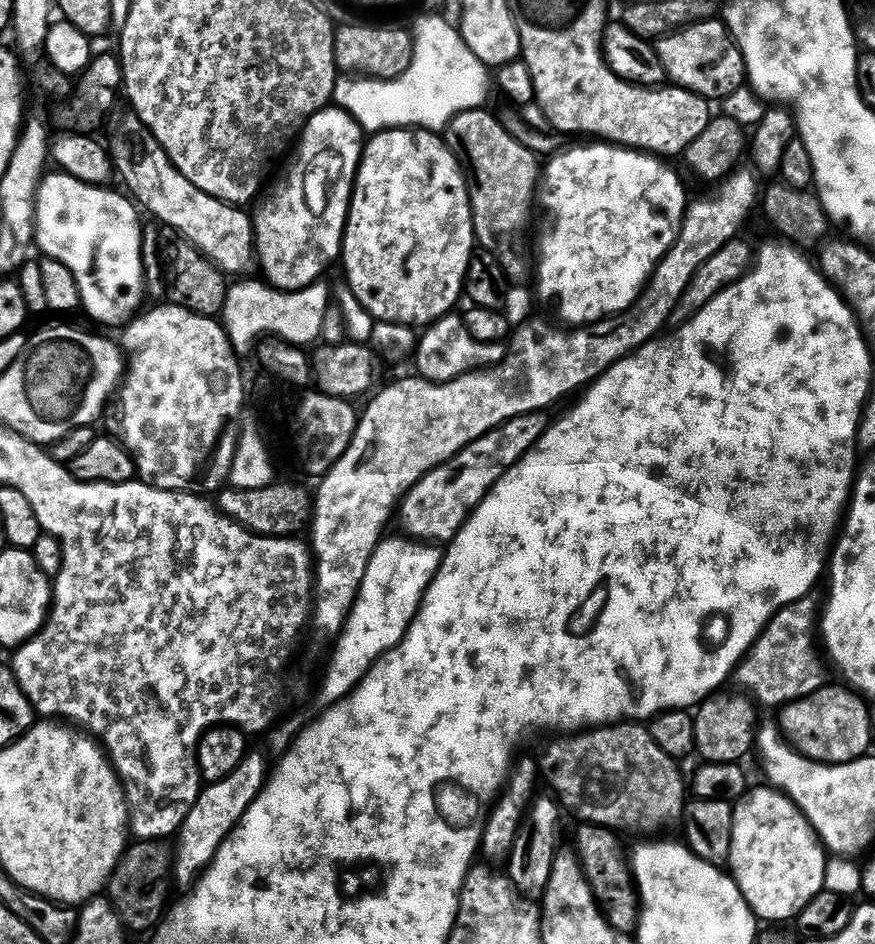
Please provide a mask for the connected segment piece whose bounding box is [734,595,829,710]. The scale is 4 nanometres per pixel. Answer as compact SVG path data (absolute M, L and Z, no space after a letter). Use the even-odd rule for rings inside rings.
M811 595L804 596L776 613L734 673L743 689L761 705L769 704L773 710L814 694L829 683L828 672L820 661L820 652L812 645L812 623L818 620L818 608L816 612L812 599Z

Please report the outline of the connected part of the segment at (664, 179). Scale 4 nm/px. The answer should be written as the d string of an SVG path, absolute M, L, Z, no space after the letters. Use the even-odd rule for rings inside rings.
M608 142L585 144L588 144L585 148L572 148L569 152L561 151L553 155L542 172L542 200L544 196L544 208L548 211L549 218L552 219L552 225L549 226L548 233L545 234L544 241L540 244L540 292L548 300L557 300L556 308L560 311L561 318L564 319L561 321L568 326L591 326L597 320L607 320L609 316L617 316L618 313L625 312L632 306L648 285L648 279L651 278L660 259L670 250L670 246L674 246L676 236L684 221L684 211L688 209L690 203L690 197L684 193L683 182L664 165L667 163L663 159L639 150L625 150L623 147L613 146Z

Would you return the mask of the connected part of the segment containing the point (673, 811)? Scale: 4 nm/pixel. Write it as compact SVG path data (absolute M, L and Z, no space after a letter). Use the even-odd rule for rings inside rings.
M621 722L595 730L585 730L557 740L560 741L545 750L538 772L543 783L545 780L552 787L551 795L567 811L569 808L577 816L577 821L600 824L604 828L619 830L621 833L641 832L644 835L641 837L644 838L655 837L652 836L655 832L664 832L675 824L677 827L683 821L686 776L680 773L681 765L678 761L670 758L670 754L662 754L658 742L650 738L647 727L643 723Z

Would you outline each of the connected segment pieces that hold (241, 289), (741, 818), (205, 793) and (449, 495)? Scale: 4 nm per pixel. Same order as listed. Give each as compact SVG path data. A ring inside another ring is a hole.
M317 281L308 288L296 292L285 292L271 285L258 282L235 282L229 287L220 318L225 332L238 352L243 352L252 342L262 337L273 336L293 346L305 346L321 337L323 312L331 301L330 290Z
M773 786L753 787L745 791L734 804L734 834L728 855L727 867L735 880L738 890L746 898L761 921L792 920L795 921L800 911L824 891L826 866L829 857L812 824L800 812L800 807L793 800Z
M249 754L244 757L244 761L238 766L238 770L234 770L227 778L219 780L217 784L207 785L201 791L200 797L194 802L190 814L184 819L184 824L180 827L178 833L180 845L175 845L174 848L174 876L177 881L193 881L200 872L208 867L217 849L220 848L222 842L236 828L236 823L240 821L242 814L246 814L246 810L251 806L256 795L264 788L264 781L269 772L269 765L264 765L262 757Z
M547 411L531 412L507 420L493 432L487 432L470 446L426 475L408 491L398 508L398 516L408 527L407 535L421 542L451 542L468 521L474 509L483 502L486 493L546 434L550 427Z

